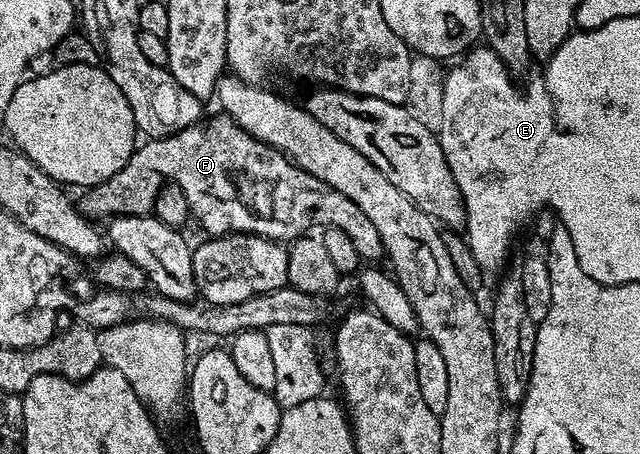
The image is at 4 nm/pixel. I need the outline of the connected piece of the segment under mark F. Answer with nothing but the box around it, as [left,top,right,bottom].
[76,113,384,263]

